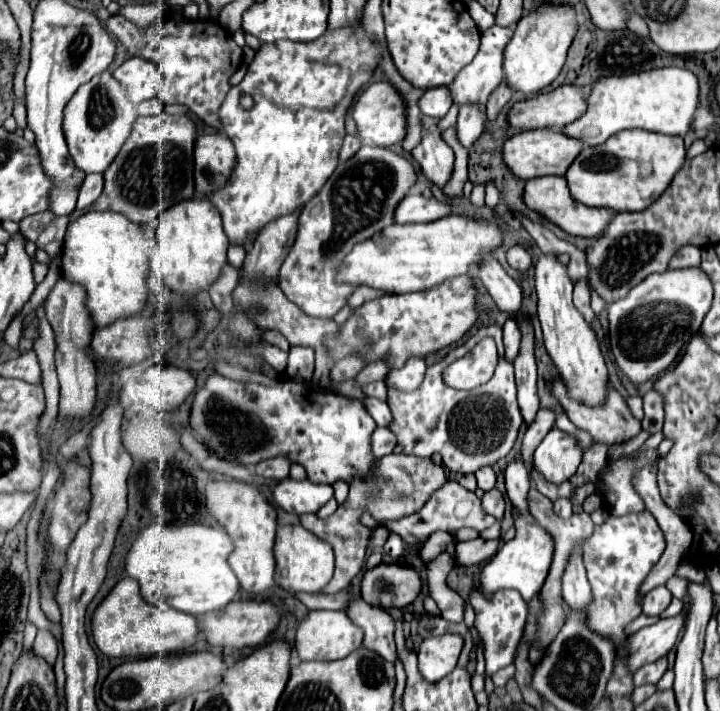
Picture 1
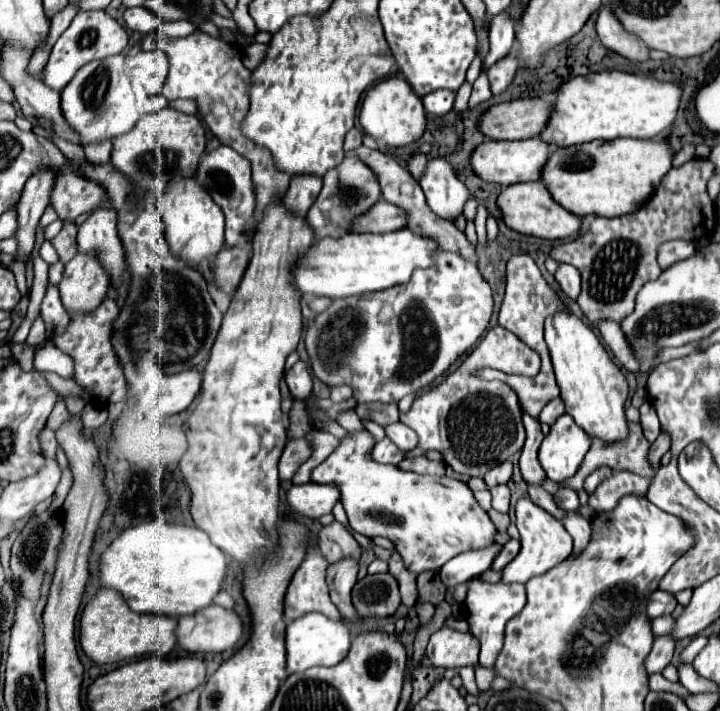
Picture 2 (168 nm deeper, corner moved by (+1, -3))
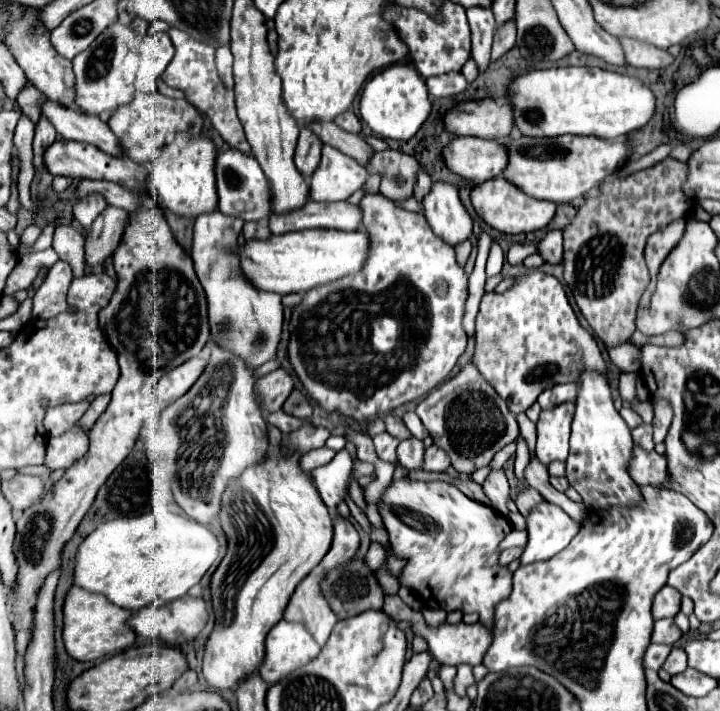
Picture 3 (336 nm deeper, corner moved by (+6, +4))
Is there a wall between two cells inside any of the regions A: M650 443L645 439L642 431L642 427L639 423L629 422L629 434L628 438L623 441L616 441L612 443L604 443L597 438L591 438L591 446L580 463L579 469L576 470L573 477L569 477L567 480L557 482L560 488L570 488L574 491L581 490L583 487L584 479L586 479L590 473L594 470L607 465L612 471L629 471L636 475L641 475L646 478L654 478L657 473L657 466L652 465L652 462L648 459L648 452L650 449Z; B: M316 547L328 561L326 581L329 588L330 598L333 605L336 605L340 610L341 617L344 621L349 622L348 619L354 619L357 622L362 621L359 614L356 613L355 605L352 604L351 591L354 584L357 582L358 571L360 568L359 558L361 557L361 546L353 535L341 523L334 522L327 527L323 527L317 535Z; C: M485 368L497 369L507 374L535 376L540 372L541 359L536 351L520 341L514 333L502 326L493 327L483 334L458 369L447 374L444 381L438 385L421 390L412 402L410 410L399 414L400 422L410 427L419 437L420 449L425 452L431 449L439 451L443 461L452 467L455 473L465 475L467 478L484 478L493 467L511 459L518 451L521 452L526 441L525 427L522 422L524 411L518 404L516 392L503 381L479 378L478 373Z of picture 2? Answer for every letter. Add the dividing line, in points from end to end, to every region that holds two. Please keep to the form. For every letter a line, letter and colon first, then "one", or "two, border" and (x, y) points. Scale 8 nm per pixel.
A: one
B: two, border (357, 560), (354, 557), (344, 557), (329, 564)
C: one

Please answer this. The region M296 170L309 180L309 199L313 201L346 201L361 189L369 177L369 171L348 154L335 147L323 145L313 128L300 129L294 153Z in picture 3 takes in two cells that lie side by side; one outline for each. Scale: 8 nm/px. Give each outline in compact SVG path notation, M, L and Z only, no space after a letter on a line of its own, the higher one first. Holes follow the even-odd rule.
M313 128L300 129L297 147L294 153L296 170L310 180L319 167L323 142L314 134Z
M323 145L319 167L309 180L309 199L313 201L346 201L361 189L369 171L348 154Z

